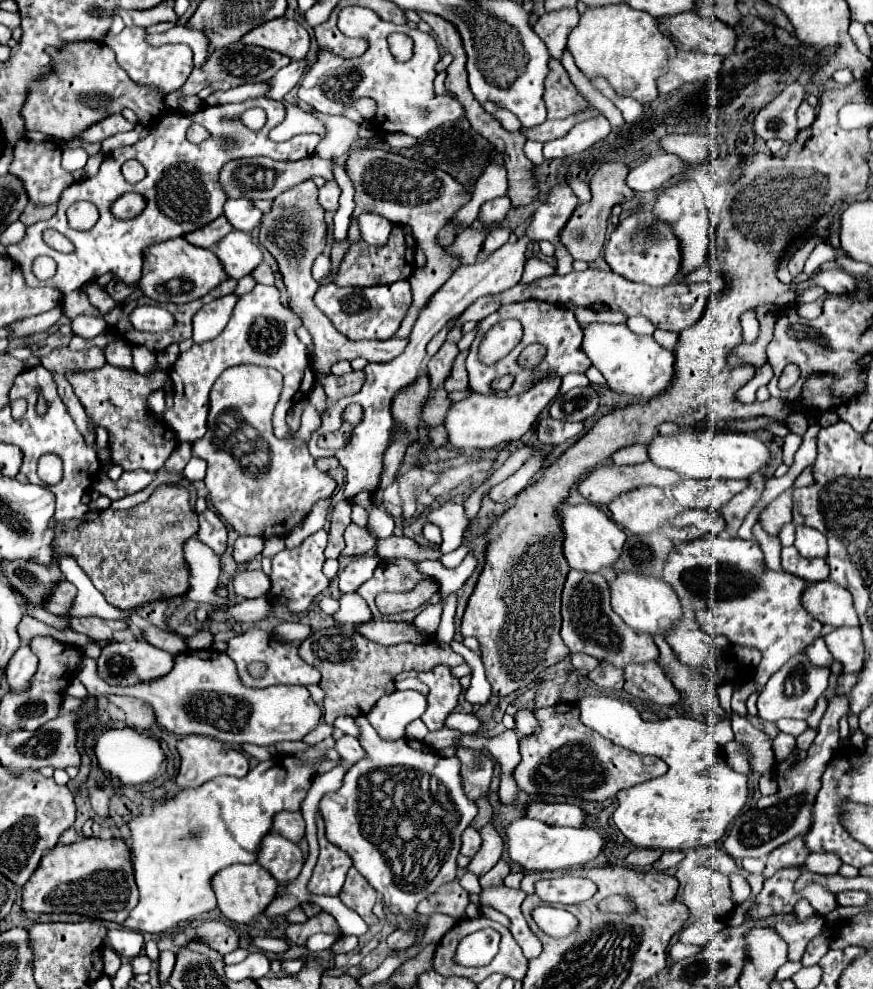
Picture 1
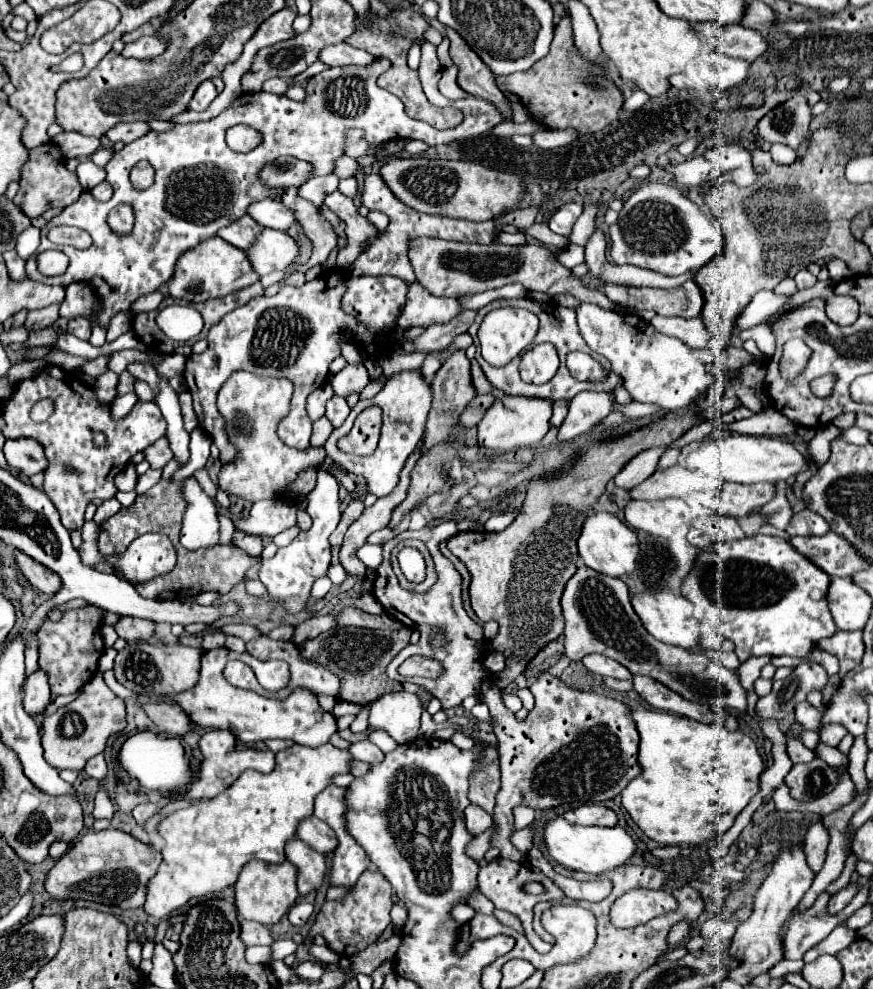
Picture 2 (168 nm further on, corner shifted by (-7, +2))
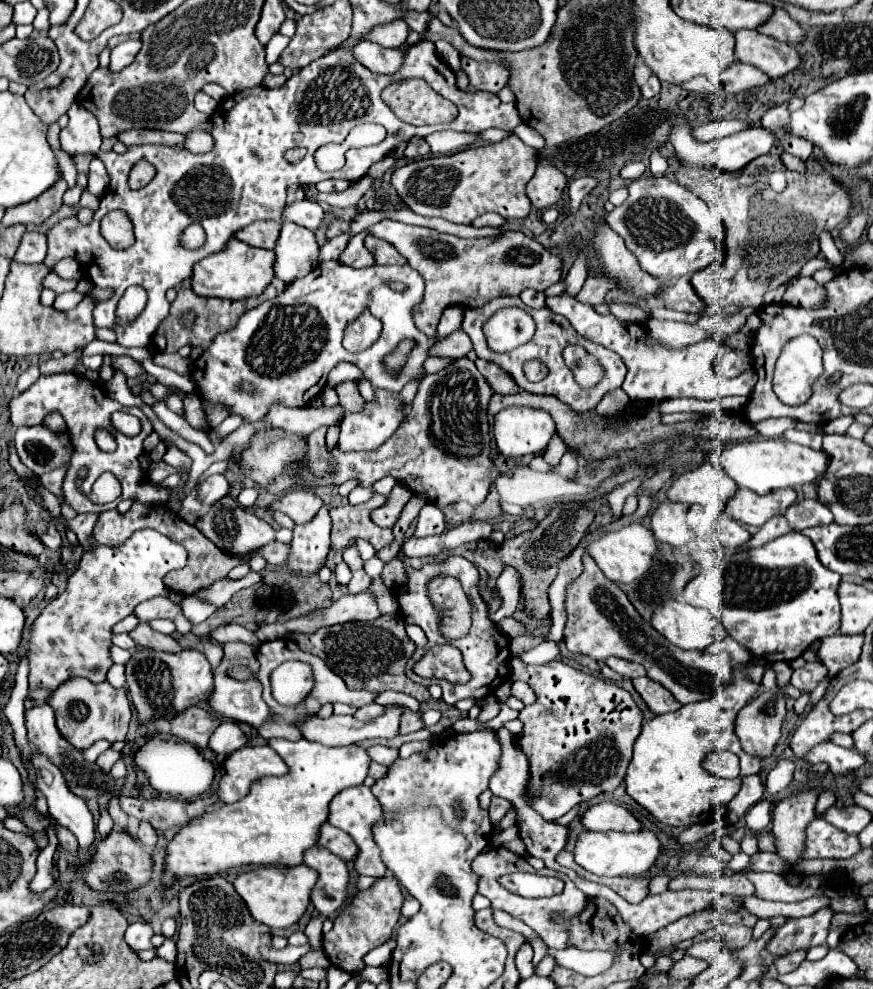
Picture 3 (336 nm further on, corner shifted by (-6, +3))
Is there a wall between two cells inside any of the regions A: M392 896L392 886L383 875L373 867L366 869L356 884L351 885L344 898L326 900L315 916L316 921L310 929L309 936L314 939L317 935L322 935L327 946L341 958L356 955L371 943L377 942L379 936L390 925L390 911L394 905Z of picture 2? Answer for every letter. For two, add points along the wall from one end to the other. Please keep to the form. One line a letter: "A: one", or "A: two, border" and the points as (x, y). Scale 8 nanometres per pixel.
A: one

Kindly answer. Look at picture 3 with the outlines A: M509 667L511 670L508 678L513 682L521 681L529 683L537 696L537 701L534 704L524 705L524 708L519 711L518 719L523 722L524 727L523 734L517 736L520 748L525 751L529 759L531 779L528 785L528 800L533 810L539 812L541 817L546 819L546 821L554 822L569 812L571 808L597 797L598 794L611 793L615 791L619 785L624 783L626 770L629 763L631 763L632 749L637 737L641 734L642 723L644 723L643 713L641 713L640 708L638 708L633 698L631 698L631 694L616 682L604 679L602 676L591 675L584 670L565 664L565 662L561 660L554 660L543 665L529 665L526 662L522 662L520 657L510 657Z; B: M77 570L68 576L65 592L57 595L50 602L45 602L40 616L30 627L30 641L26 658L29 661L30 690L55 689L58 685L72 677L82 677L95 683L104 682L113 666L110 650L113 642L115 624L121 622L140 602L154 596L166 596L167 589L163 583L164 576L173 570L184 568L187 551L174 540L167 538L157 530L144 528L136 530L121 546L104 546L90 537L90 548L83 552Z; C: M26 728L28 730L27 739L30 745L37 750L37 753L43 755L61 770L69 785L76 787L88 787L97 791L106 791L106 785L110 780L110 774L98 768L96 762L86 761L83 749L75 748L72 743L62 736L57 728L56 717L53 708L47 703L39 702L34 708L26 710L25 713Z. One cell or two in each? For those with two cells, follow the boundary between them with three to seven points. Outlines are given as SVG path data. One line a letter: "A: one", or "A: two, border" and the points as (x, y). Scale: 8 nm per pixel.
A: one
B: one
C: one

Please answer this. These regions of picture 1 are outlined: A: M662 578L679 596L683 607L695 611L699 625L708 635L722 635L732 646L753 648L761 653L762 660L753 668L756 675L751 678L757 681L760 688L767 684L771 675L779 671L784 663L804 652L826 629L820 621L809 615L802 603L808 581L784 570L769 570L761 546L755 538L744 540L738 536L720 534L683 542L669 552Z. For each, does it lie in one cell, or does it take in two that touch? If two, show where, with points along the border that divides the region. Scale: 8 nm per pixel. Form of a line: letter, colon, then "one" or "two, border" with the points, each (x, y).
A: one

